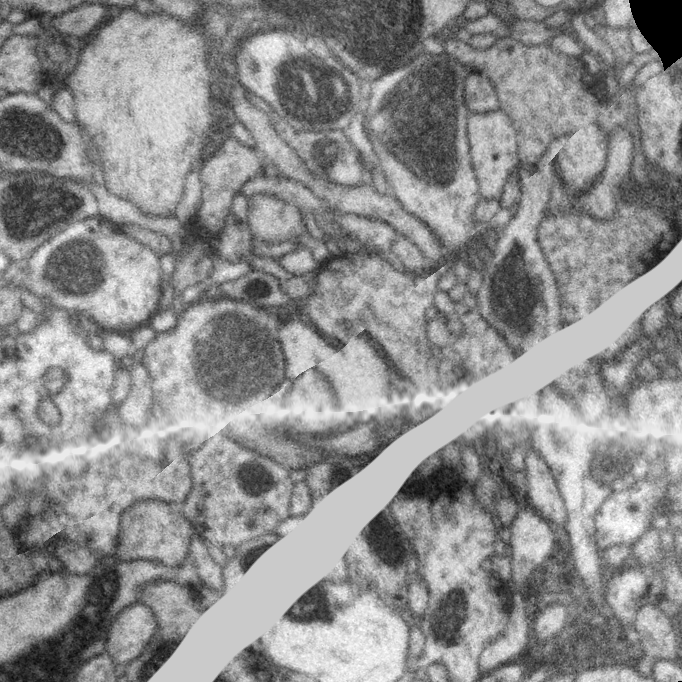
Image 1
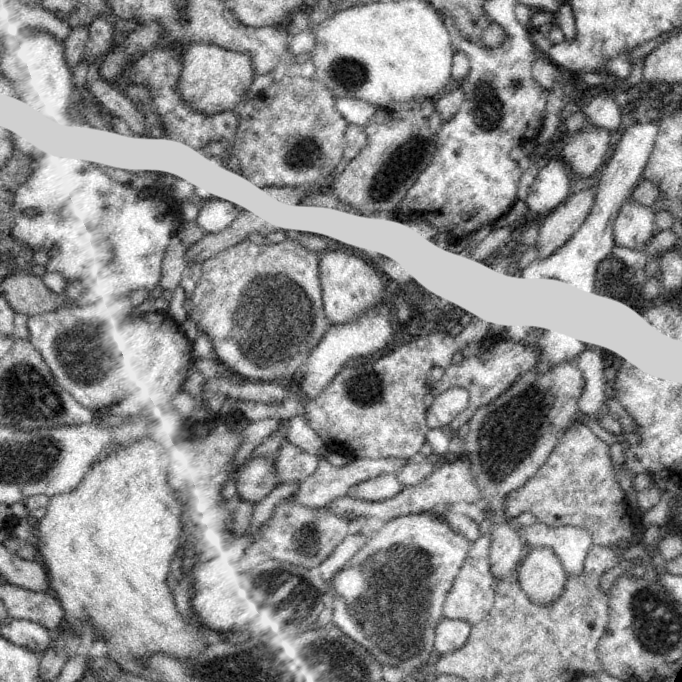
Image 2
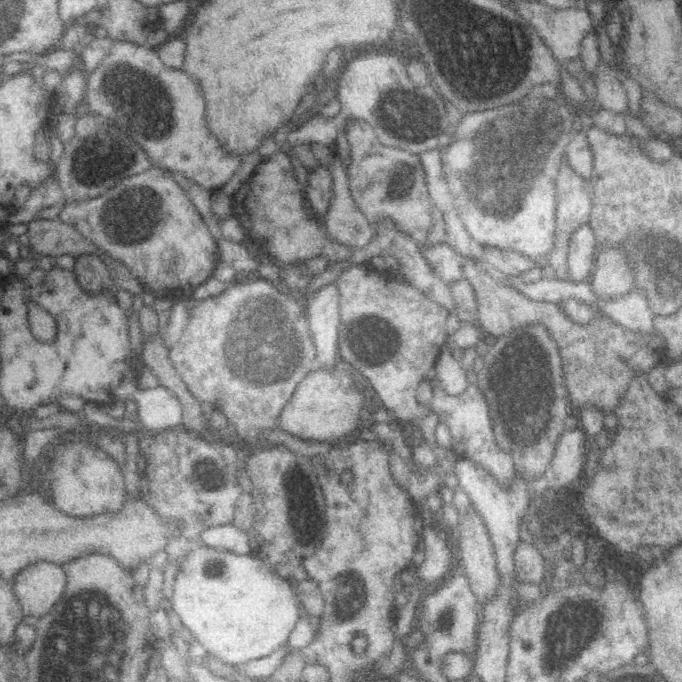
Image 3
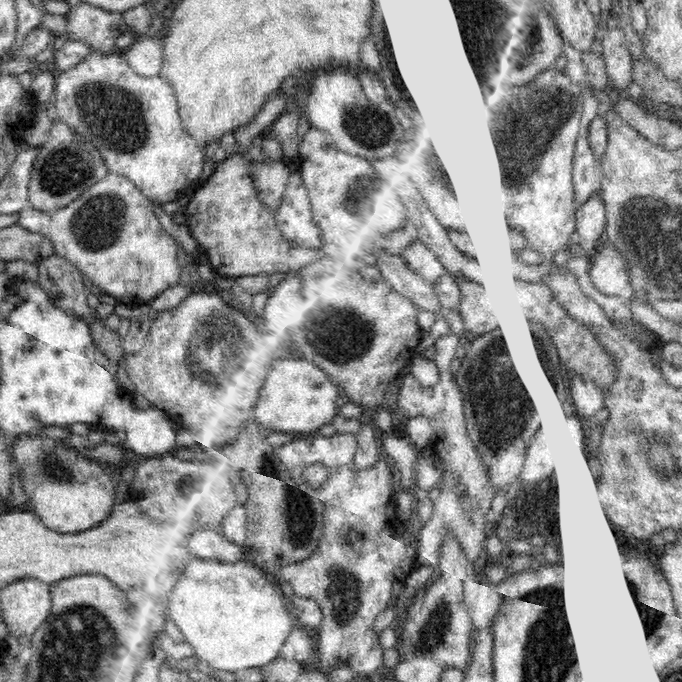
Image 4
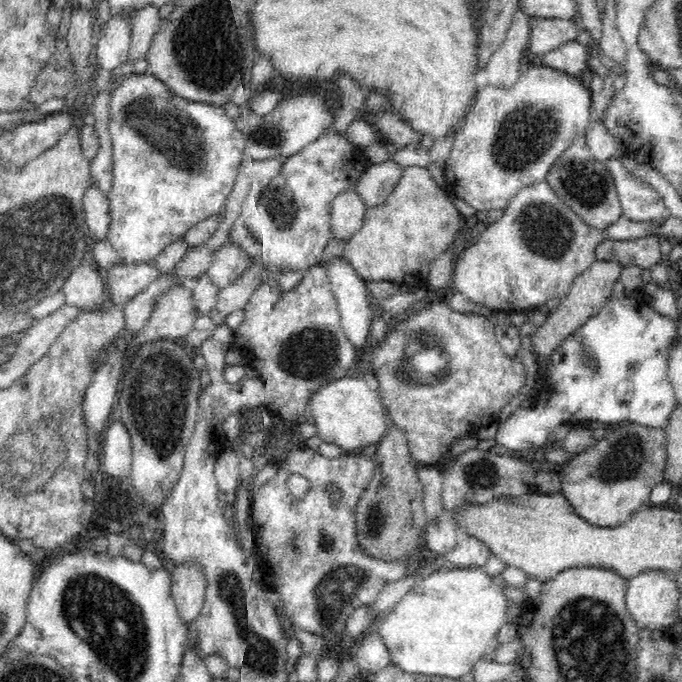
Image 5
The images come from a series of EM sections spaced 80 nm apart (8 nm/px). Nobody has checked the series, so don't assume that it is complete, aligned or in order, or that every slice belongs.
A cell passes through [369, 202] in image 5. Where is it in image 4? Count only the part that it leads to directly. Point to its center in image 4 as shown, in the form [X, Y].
[271, 179]

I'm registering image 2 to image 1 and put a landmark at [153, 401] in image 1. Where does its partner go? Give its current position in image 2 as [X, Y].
[209, 254]

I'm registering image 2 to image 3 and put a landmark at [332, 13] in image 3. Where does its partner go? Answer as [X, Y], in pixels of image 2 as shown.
[158, 621]

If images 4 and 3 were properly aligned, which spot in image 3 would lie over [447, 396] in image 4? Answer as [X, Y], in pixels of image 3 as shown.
[470, 405]

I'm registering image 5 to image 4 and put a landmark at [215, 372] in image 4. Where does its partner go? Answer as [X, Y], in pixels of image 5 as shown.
[425, 376]

